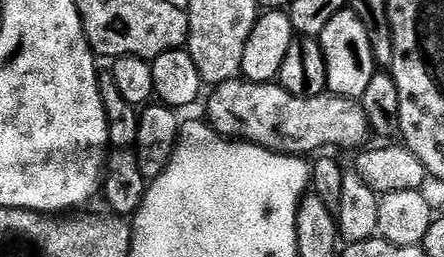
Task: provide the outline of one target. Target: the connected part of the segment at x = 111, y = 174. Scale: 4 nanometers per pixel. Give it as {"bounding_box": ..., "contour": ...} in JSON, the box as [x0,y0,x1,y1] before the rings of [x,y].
{"bounding_box":[99,70,146,216],"contour":[[[104,70],[99,73],[99,92],[101,94],[101,98],[103,100],[105,112],[107,114],[107,122],[109,124],[109,147],[113,150],[107,155],[106,159],[106,168],[104,174],[104,181],[102,184],[102,196],[105,196],[109,206],[113,209],[110,209],[115,215],[118,216],[130,216],[135,213],[138,209],[142,198],[144,197],[145,189],[146,189],[146,179],[140,172],[139,168],[139,157],[134,154],[126,154],[124,152],[128,151],[130,148],[133,149],[135,142],[137,141],[138,134],[138,126],[137,126],[137,111],[135,107],[128,103],[128,101],[123,98],[122,94],[120,94],[117,86],[112,81],[112,73],[111,71]]]}

